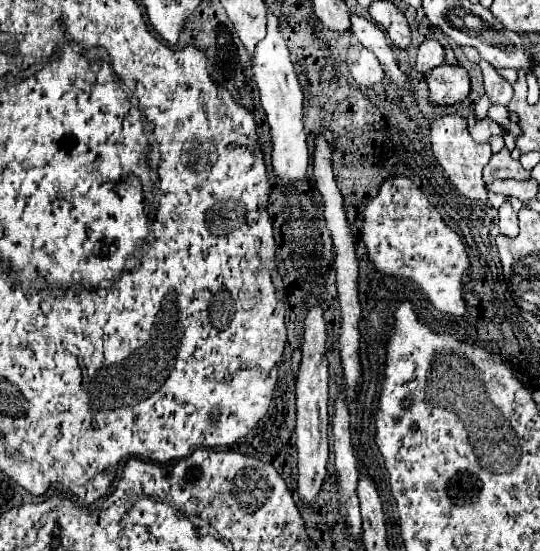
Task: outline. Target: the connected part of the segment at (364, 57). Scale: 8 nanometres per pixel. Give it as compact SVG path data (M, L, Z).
M355 43L347 49L347 65L349 65L353 79L359 85L371 87L371 85L377 85L383 79L381 63L361 43Z

